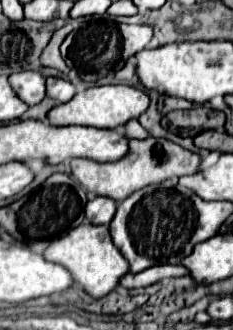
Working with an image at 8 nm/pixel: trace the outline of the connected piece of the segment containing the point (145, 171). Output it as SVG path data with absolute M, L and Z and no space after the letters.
M145 138L145 140L129 140L129 152L125 158L115 160L115 162L95 162L95 160L83 160L83 158L73 158L71 160L71 176L85 186L87 192L93 192L97 196L109 196L115 202L121 202L135 190L141 190L149 184L157 184L163 180L169 180L171 176L185 176L193 174L199 168L199 156L181 148L179 144L173 144L165 138Z

